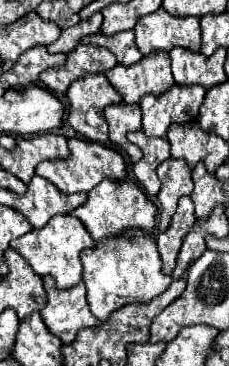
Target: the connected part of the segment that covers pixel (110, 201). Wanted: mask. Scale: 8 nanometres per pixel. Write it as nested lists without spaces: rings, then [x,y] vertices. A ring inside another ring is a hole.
[[[129,177],[121,179],[121,181],[103,179],[97,187],[93,187],[89,191],[87,201],[81,207],[77,207],[75,211],[71,211],[71,215],[79,217],[83,221],[83,225],[89,229],[91,237],[95,241],[99,241],[101,237],[119,235],[121,231],[127,231],[133,227],[153,231],[157,207],[149,201],[149,197],[141,191],[141,187],[133,179],[129,179]]]

